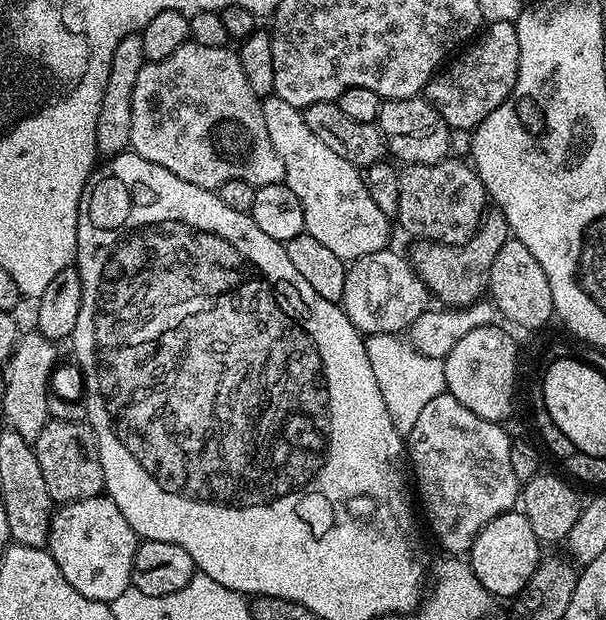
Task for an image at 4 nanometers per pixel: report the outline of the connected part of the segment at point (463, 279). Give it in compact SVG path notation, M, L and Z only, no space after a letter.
M496 208L487 209L482 225L473 236L459 246L445 246L439 242L423 241L414 244L410 250L410 262L414 265L413 273L422 279L427 291L440 300L443 307L463 307L472 305L487 293L492 260L496 252L504 248L511 237L510 226L505 216Z

